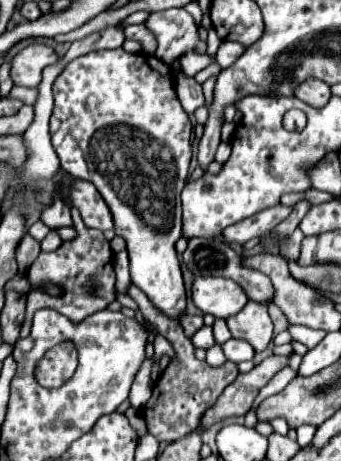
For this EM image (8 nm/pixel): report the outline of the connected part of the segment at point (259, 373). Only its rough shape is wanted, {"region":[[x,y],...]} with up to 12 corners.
{"region":[[272,355],[238,375],[210,407],[200,429],[246,415],[258,391],[288,357]]}

